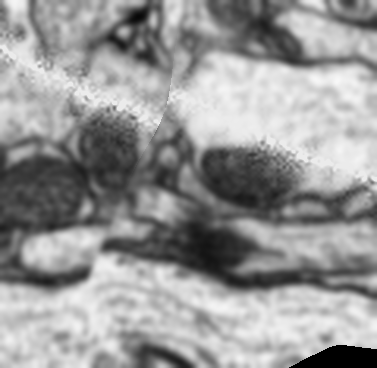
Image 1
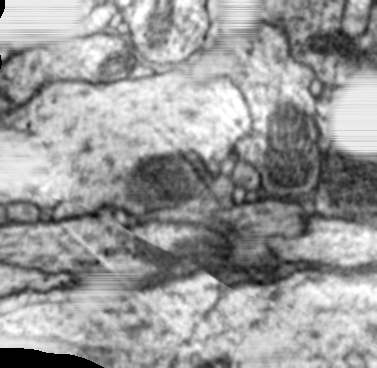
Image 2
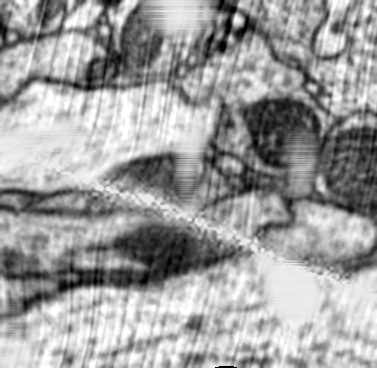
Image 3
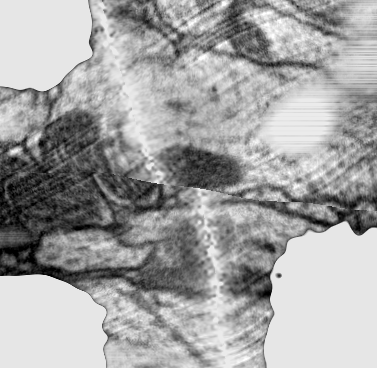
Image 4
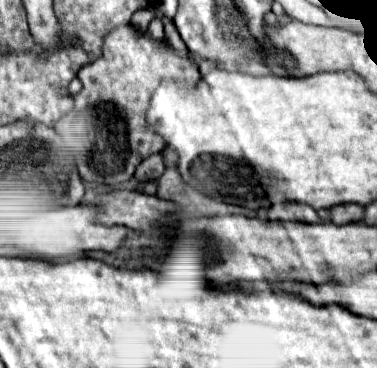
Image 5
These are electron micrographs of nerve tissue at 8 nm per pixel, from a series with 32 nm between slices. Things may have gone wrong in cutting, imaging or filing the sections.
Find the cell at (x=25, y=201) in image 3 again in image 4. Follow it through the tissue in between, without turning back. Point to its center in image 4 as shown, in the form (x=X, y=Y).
(x=373, y=218)

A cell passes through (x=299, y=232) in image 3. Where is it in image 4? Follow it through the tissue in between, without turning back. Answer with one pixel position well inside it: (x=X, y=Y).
(x=76, y=251)

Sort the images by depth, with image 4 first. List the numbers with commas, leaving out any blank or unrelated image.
4, 2, 5, 1, 3

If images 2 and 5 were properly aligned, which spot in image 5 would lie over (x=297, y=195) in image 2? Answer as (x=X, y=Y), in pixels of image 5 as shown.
(x=98, y=185)

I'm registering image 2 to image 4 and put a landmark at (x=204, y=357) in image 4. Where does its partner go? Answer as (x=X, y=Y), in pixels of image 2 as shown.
(x=188, y=334)

